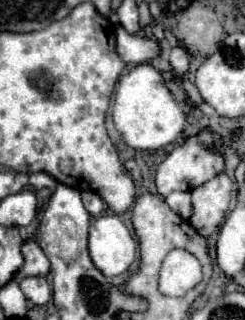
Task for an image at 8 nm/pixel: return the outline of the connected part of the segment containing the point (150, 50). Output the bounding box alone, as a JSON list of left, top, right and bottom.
[117,29,161,63]

